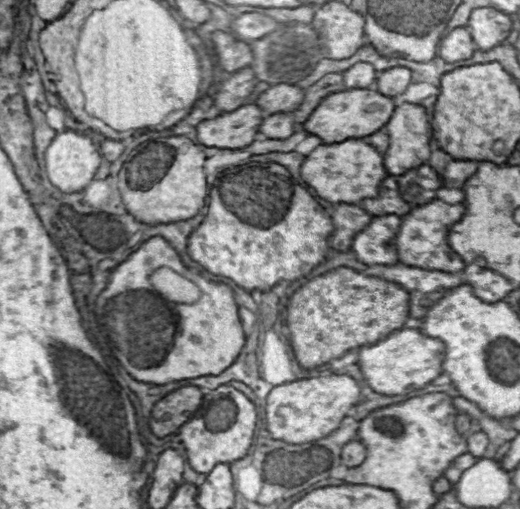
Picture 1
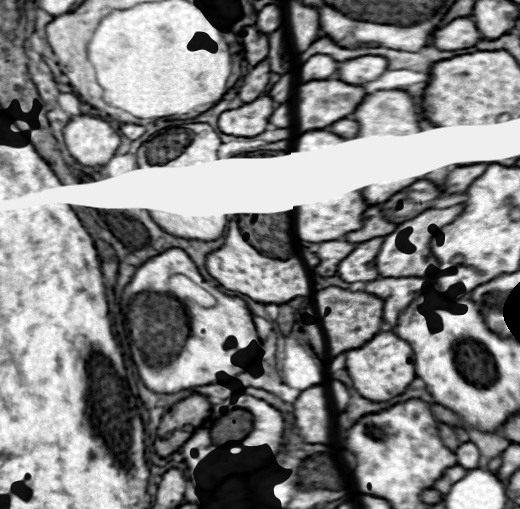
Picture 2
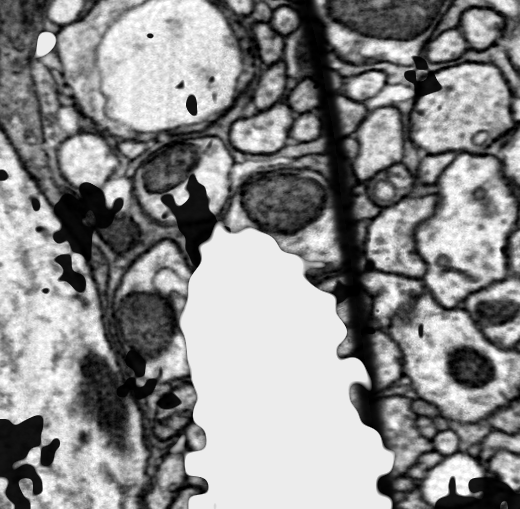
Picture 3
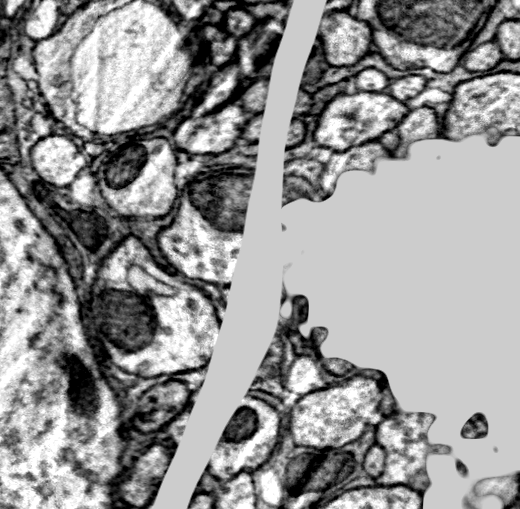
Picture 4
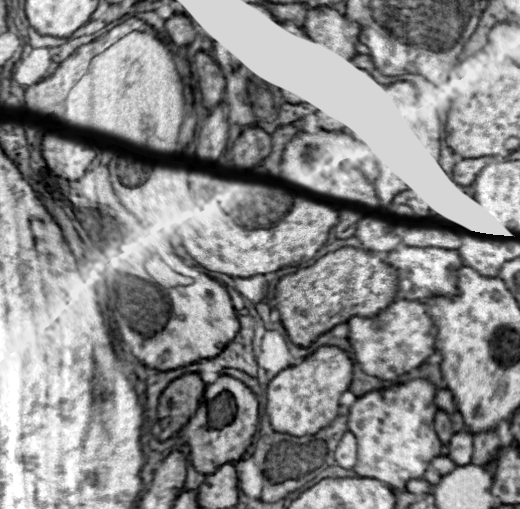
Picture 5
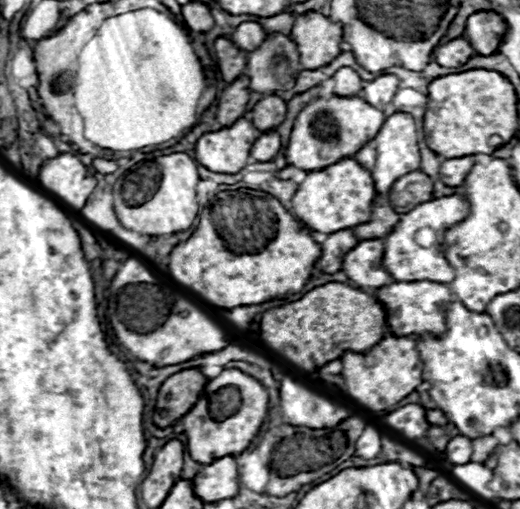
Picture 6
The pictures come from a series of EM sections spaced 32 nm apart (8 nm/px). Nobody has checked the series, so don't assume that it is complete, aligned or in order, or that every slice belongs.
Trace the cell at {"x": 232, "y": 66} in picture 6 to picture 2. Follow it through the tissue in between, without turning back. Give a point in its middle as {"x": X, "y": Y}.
{"x": 256, "y": 45}

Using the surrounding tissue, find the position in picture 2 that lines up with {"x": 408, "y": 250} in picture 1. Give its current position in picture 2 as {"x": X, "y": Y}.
{"x": 387, "y": 262}

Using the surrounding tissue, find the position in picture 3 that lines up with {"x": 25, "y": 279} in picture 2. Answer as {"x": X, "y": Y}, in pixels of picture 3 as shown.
{"x": 19, "y": 286}

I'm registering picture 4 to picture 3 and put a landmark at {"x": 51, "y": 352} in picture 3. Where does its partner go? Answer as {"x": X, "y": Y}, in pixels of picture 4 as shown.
{"x": 26, "y": 343}

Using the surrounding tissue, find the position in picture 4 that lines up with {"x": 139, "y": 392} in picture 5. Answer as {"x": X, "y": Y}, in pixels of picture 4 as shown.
{"x": 118, "y": 390}

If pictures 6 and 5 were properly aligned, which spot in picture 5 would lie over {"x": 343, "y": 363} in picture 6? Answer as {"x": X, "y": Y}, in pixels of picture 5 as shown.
{"x": 350, "y": 326}

